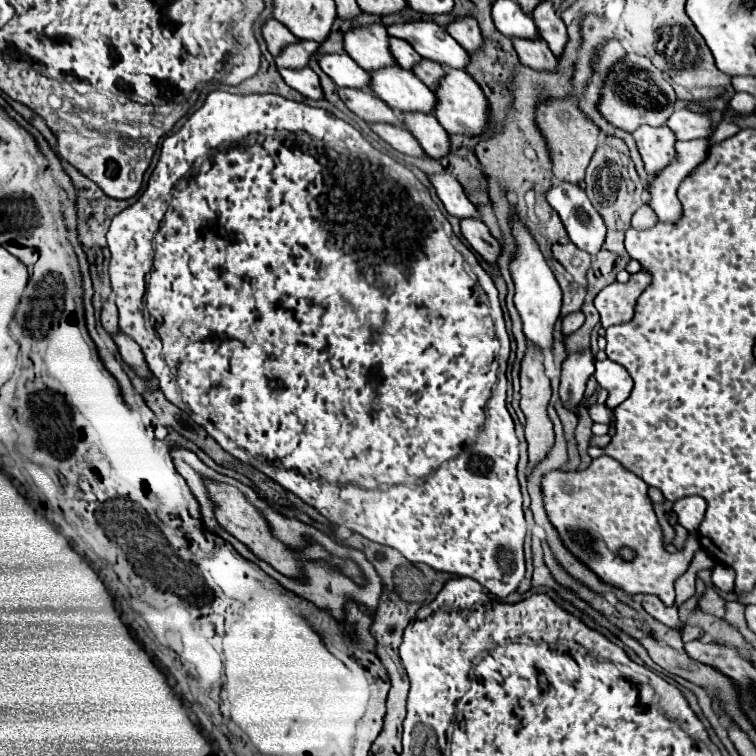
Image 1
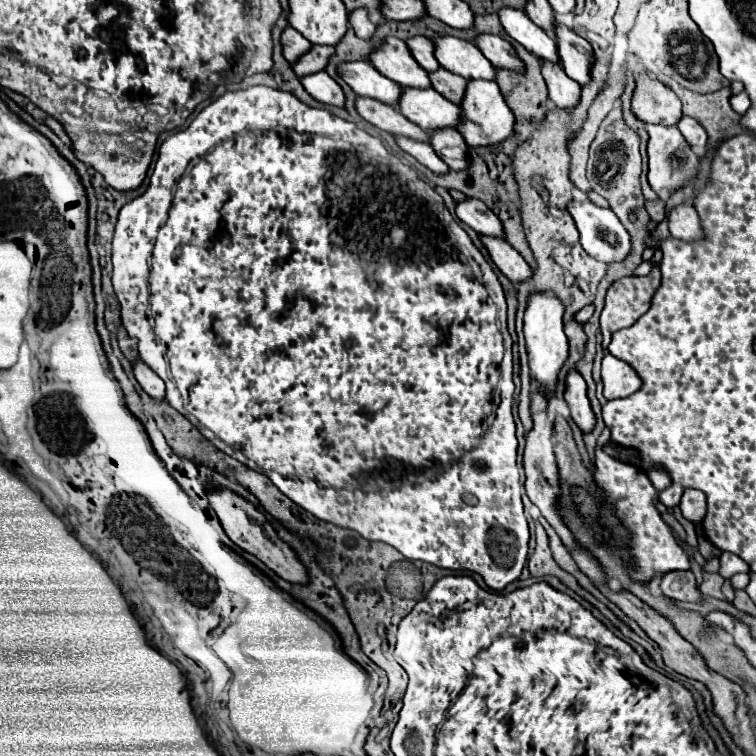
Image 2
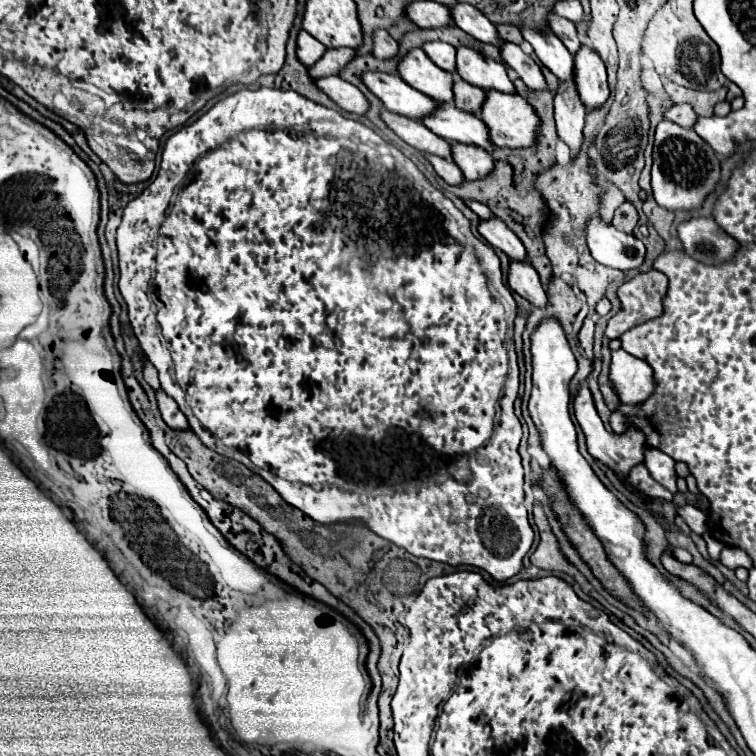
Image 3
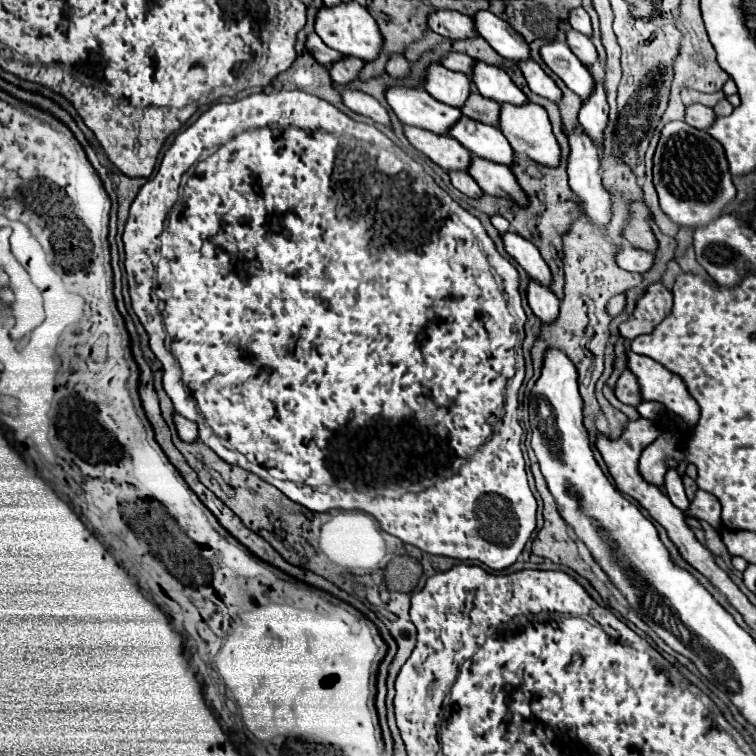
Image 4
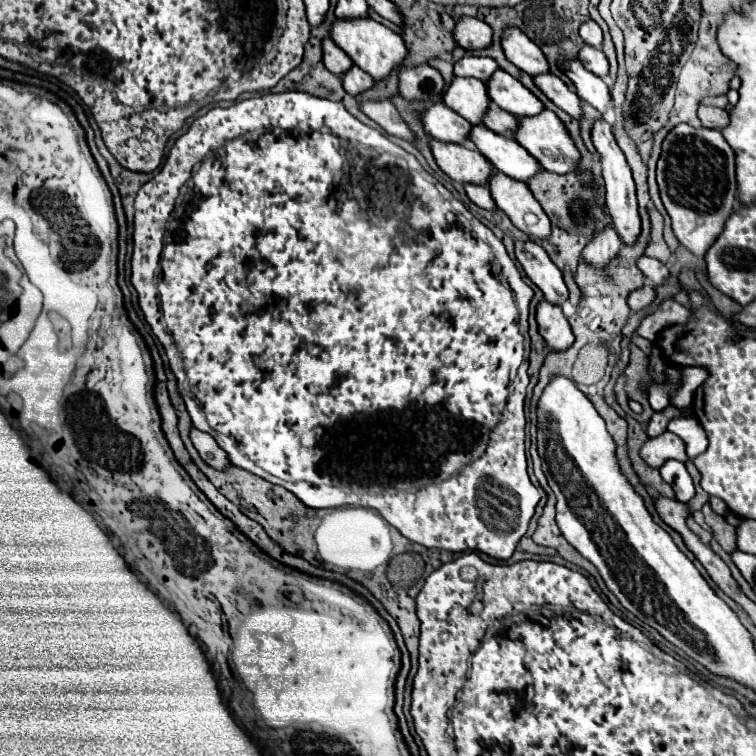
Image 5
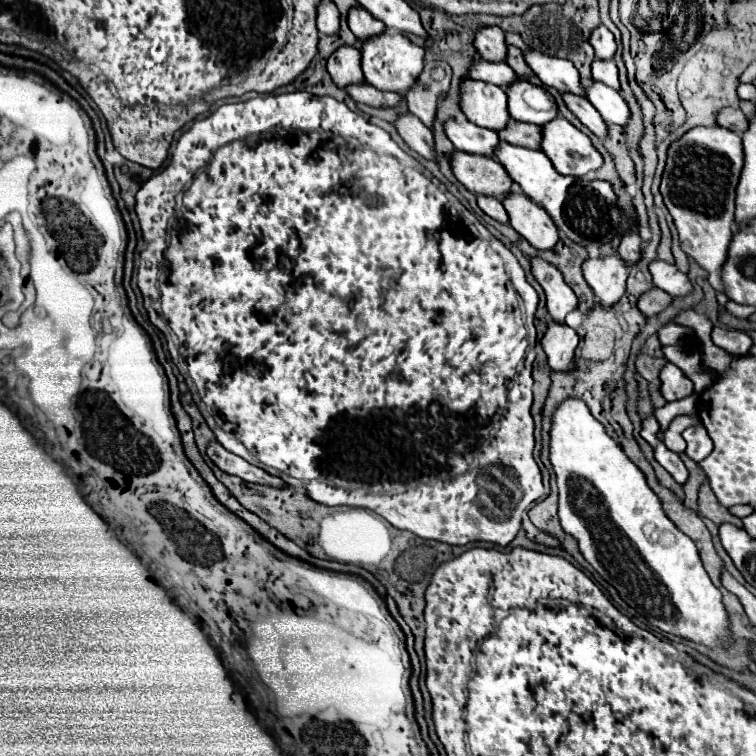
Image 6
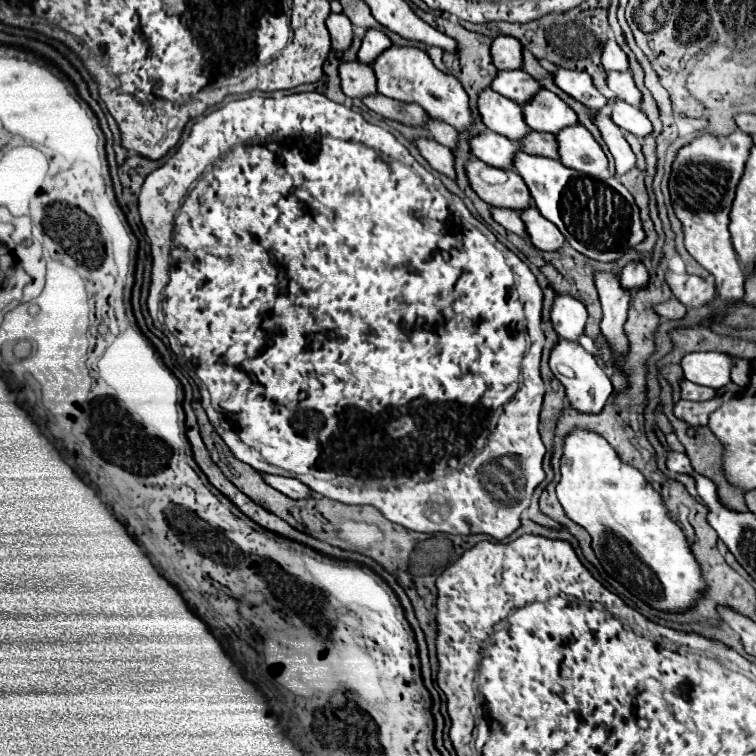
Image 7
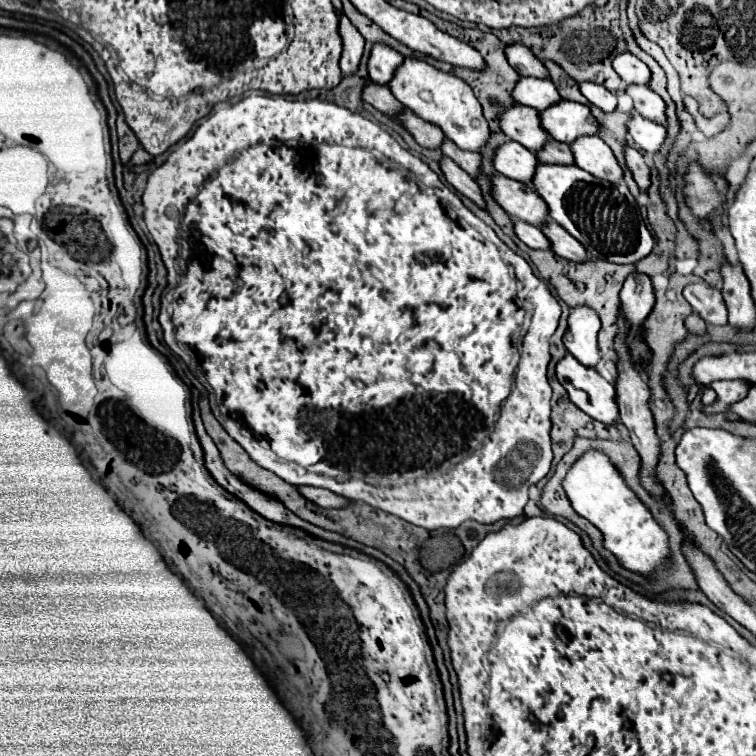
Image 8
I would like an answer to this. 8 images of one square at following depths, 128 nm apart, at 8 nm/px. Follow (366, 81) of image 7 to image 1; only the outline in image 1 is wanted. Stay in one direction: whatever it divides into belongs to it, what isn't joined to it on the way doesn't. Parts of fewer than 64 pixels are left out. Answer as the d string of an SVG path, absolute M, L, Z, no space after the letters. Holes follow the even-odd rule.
M270 18L270 20L266 20L266 22L262 24L262 36L264 36L266 46L268 46L268 52L270 52L272 56L278 56L284 46L298 42L298 38L296 38L284 24L280 24L280 22L274 20L274 18Z

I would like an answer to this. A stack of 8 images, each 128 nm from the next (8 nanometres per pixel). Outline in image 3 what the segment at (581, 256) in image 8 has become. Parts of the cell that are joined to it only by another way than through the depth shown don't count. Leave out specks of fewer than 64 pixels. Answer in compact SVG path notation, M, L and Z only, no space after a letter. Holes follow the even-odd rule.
M452 144L452 160L466 180L480 180L494 170L490 154L472 144Z

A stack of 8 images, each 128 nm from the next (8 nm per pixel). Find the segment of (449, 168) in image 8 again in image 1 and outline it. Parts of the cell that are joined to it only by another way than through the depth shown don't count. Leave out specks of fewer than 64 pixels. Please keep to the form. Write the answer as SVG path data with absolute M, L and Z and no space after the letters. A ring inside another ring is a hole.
M308 66L306 68L298 68L298 70L292 70L292 68L278 68L282 80L298 90L300 94L304 94L306 98L322 98L322 88L320 88L320 82L318 82L318 76L314 70L310 70Z

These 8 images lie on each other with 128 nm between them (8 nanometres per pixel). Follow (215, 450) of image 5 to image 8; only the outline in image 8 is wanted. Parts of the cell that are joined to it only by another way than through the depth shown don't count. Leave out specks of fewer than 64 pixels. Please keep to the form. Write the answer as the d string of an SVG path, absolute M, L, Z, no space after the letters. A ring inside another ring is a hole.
M298 486L298 492L306 500L312 500L314 504L318 504L322 508L342 508L350 502L346 498L340 498L340 496L332 494L332 492L326 492L324 488L314 488L314 486Z

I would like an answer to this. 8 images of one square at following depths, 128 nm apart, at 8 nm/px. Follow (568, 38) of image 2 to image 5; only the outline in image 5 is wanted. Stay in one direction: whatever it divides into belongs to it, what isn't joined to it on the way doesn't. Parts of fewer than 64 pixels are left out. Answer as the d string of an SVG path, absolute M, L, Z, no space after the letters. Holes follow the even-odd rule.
M594 120L592 124L592 144L596 148L596 154L602 164L602 178L606 182L606 206L612 216L612 222L620 234L620 238L626 244L634 244L638 234L640 234L640 216L638 216L638 206L636 206L636 188L632 180L630 166L618 148L614 136L612 136L612 126L606 120Z

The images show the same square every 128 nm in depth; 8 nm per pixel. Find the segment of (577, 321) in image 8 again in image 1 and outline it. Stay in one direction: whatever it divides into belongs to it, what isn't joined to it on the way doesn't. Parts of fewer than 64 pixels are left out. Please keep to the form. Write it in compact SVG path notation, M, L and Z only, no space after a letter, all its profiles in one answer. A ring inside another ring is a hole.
M430 174L428 180L432 182L438 198L442 200L444 208L456 218L478 218L478 210L466 198L460 182L450 174Z

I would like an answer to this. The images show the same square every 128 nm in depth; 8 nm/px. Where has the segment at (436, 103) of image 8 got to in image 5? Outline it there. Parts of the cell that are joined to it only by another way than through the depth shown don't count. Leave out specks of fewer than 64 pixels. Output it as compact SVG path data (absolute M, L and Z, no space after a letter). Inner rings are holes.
M336 18L332 22L332 28L328 30L328 34L352 58L354 64L358 64L374 80L386 78L390 74L390 70L394 70L398 66L398 62L402 62L406 58L406 52L408 52L404 48L404 40L400 38L400 34L396 34L388 26L384 26L372 18L352 18L352 20Z

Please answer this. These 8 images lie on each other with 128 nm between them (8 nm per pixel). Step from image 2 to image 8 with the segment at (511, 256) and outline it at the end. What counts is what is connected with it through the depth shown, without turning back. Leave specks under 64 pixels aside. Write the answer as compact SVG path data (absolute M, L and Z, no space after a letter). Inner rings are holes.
M570 352L558 362L556 378L566 388L570 402L576 404L590 418L614 424L618 418L614 384L606 382L598 370L584 368Z

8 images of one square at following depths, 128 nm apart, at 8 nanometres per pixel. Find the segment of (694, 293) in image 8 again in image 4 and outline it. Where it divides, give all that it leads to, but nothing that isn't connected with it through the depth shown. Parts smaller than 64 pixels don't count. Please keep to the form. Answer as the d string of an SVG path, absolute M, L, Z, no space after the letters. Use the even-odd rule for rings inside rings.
M622 244L620 252L616 252L616 264L628 272L646 272L652 268L652 254L630 244Z

